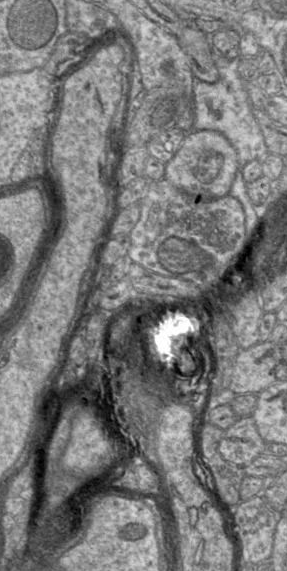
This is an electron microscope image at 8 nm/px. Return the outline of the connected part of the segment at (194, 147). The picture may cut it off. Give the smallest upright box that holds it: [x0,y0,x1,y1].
[164,130,237,199]

